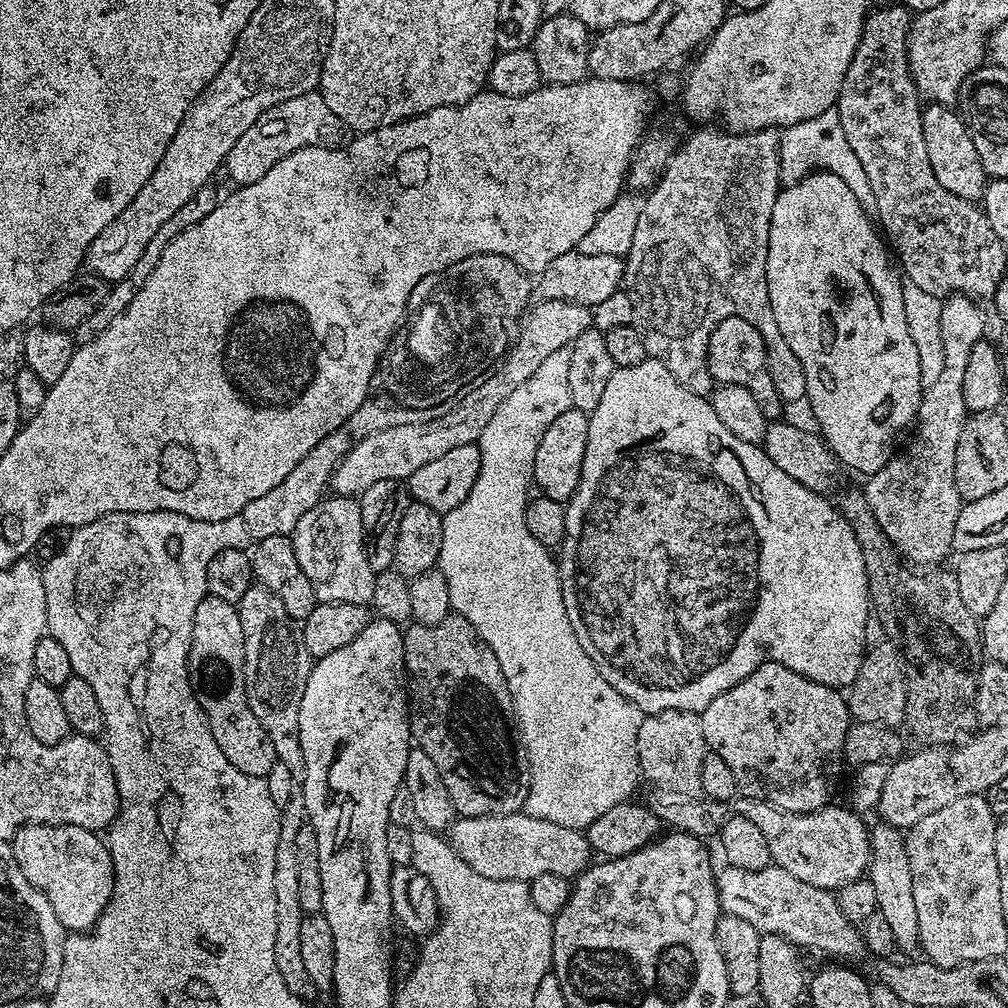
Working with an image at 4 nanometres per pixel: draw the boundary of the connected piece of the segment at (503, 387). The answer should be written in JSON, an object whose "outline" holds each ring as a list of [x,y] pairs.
{"outline":[[[569,300],[539,301],[519,325],[514,343],[492,375],[486,377],[474,390],[470,390],[470,394],[463,396],[450,410],[446,410],[446,414],[429,415],[415,422],[402,422],[406,424],[396,424],[393,428],[372,432],[369,436],[362,437],[357,444],[355,441],[333,473],[331,491],[338,496],[356,498],[360,493],[370,490],[374,482],[407,481],[408,476],[418,470],[418,466],[434,462],[434,458],[455,450],[457,446],[477,443],[482,430],[486,430],[486,422],[494,418],[498,406],[502,406],[502,402],[510,398],[512,391],[525,384],[550,354],[554,354],[559,348],[568,348],[578,338],[578,334],[593,327],[592,313],[593,309],[589,305],[575,304]]]}

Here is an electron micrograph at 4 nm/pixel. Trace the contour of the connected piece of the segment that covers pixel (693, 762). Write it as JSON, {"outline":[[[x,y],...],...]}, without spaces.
{"outline":[[[671,708],[665,712],[653,712],[645,715],[642,726],[638,726],[636,753],[640,759],[640,771],[643,779],[649,780],[654,787],[661,788],[664,792],[673,792],[673,797],[696,798],[701,795],[700,771],[702,770],[702,758],[705,751],[706,745],[702,738],[702,726],[697,713]]]}

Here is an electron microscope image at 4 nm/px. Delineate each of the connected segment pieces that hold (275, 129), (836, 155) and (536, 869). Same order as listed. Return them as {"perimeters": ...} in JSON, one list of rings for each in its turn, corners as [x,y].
{"perimeters":[[[[319,91],[298,94],[298,98],[290,98],[263,112],[258,122],[254,122],[254,126],[250,126],[238,142],[234,142],[226,161],[228,176],[236,186],[253,184],[262,178],[262,174],[266,174],[266,170],[270,170],[270,166],[282,162],[282,158],[298,150],[339,145],[339,132],[342,132],[342,125],[338,114],[326,106]]],[[[835,107],[827,108],[818,118],[810,118],[806,122],[798,122],[780,132],[780,174],[785,185],[796,184],[814,171],[833,172],[850,186],[854,198],[866,210],[875,209],[874,190],[870,190],[870,178],[866,178],[866,170],[862,170],[862,162],[858,162],[854,150],[850,150],[850,142],[846,142],[846,134],[840,125],[840,116]]],[[[520,810],[506,812],[503,816],[465,816],[451,825],[451,832],[453,850],[486,878],[525,882],[542,874],[575,878],[594,860],[587,835],[581,829],[558,826]]]]}

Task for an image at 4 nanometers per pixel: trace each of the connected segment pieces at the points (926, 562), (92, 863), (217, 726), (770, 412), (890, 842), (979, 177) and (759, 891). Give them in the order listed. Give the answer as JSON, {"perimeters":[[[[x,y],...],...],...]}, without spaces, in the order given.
{"perimeters":[[[[953,294],[942,303],[942,354],[946,354],[946,362],[942,362],[942,374],[933,384],[927,385],[923,389],[922,395],[920,397],[920,409],[916,412],[916,419],[914,421],[914,429],[916,428],[916,437],[908,444],[908,449],[905,452],[897,451],[893,455],[892,459],[886,462],[886,466],[882,466],[882,470],[871,473],[867,477],[868,485],[862,488],[862,493],[864,500],[869,503],[869,508],[872,511],[872,516],[877,519],[878,526],[881,528],[885,541],[889,545],[892,544],[905,556],[908,561],[916,566],[936,566],[941,562],[939,560],[944,560],[948,556],[948,551],[953,551],[954,545],[952,543],[952,535],[954,534],[954,526],[958,522],[958,514],[960,513],[962,507],[962,501],[960,495],[958,494],[958,486],[954,486],[954,454],[958,450],[958,437],[962,435],[962,426],[965,420],[968,419],[970,413],[966,402],[962,402],[962,382],[964,381],[966,375],[966,362],[970,362],[970,350],[974,350],[974,346],[980,340],[985,339],[986,332],[984,332],[984,312],[980,308],[981,305],[977,303],[973,297],[961,296],[959,294]]],[[[26,824],[16,832],[11,846],[18,870],[26,874],[30,886],[46,894],[64,929],[84,934],[95,928],[110,902],[116,877],[107,843],[97,833],[82,826]]],[[[207,595],[194,610],[194,630],[190,638],[188,677],[202,706],[208,723],[208,735],[218,742],[218,750],[226,754],[230,766],[238,766],[242,774],[266,777],[277,758],[274,742],[262,730],[262,722],[254,718],[244,685],[244,635],[239,607],[217,596]]],[[[741,316],[726,318],[710,334],[710,338],[708,339],[708,373],[711,374],[713,381],[719,382],[720,384],[737,384],[746,390],[750,390],[750,394],[754,394],[754,398],[758,398],[765,417],[779,417],[776,415],[780,412],[782,401],[778,390],[774,386],[774,382],[770,378],[768,355],[766,354],[766,346],[762,342],[762,334],[758,334],[756,327],[750,322],[743,320]]],[[[883,822],[877,825],[876,829],[871,829],[868,838],[871,860],[866,871],[867,879],[872,881],[878,894],[876,911],[882,914],[882,918],[886,918],[890,931],[894,934],[897,949],[901,953],[917,951],[920,948],[918,909],[914,907],[914,878],[910,878],[910,858],[904,841],[905,833]]],[[[929,103],[922,112],[922,126],[926,138],[926,154],[930,154],[930,166],[934,166],[934,174],[938,182],[950,190],[950,194],[958,194],[958,198],[966,198],[973,202],[983,201],[984,190],[990,177],[984,173],[982,162],[978,158],[978,149],[974,147],[971,131],[955,107],[946,104]]],[[[731,866],[715,873],[716,893],[721,909],[729,916],[737,916],[750,922],[760,933],[769,932],[786,937],[797,949],[814,948],[832,956],[850,960],[865,955],[861,929],[842,914],[835,895],[818,886],[802,882],[789,871],[775,866],[762,870],[742,870]]]]}

